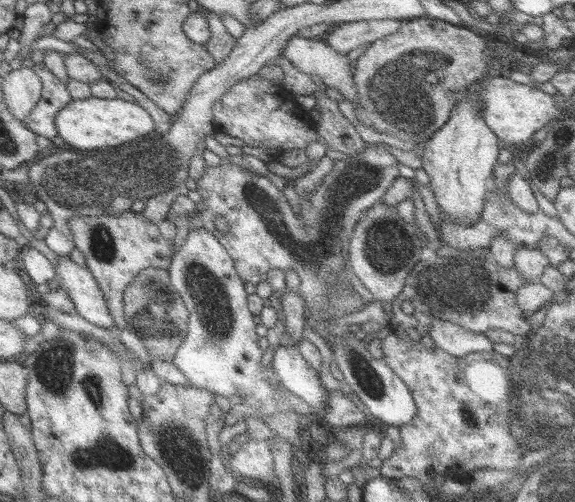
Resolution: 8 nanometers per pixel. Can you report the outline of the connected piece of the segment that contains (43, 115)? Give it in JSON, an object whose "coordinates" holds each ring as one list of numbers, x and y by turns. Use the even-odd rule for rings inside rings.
{"coordinates":[[34,64,31,70,42,84,41,94,23,124,36,135,51,140,57,136,54,116,70,103,71,97,65,88,65,82,58,79,44,64]]}

